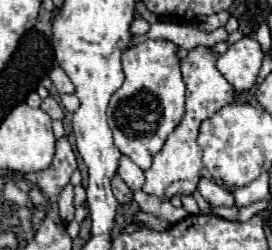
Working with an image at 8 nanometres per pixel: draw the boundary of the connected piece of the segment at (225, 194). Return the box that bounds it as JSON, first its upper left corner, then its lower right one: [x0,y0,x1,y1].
[198,179,236,207]

